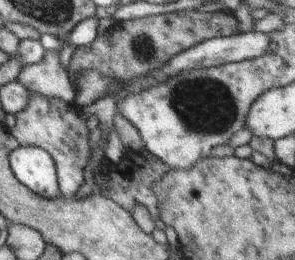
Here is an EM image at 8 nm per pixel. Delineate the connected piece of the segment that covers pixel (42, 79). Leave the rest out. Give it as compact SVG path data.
M45 52L39 64L25 65L17 81L31 92L45 97L59 98L67 104L75 103L74 90L69 82L68 72L61 65L57 52Z

